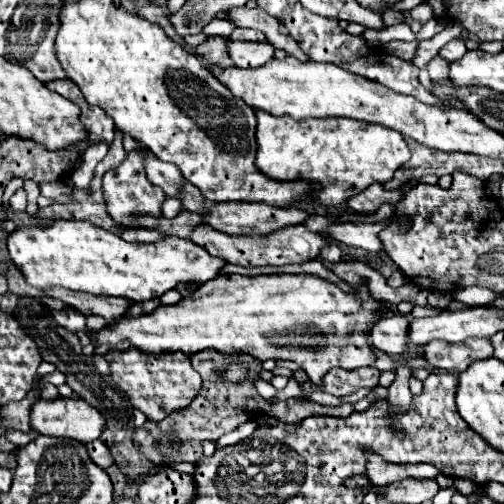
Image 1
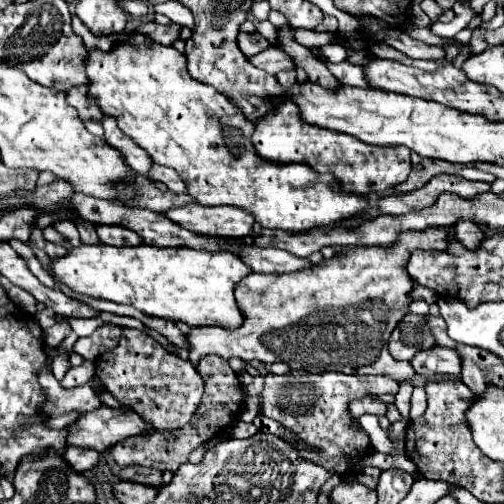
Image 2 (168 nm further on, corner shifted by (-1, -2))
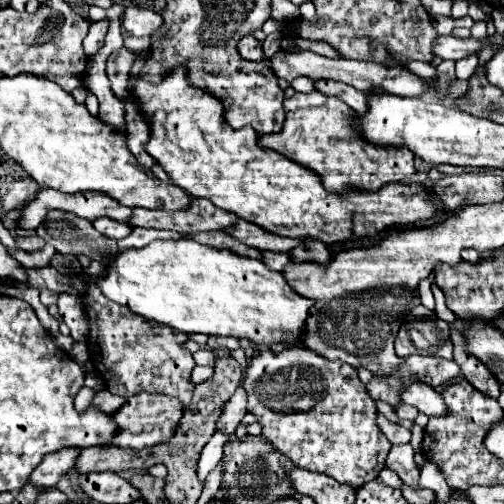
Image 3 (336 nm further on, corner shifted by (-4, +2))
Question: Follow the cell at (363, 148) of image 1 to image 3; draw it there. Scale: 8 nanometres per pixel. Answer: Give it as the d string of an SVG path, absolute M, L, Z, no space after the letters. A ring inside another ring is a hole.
M318 90L310 94L296 92L292 98L284 102L286 122L282 132L266 134L258 138L258 146L270 148L286 158L300 162L320 174L322 184L330 192L344 192L348 186L360 190L378 190L390 182L408 180L414 170L414 154L402 148L384 148L374 146L360 138L360 134L352 128L352 110L342 100L334 96L320 94Z

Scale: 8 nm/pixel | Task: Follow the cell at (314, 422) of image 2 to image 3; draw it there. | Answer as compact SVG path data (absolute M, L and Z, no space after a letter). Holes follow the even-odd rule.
M286 348L282 352L264 350L262 356L252 358L248 364L244 388L248 394L248 412L252 412L262 424L262 434L278 452L292 458L296 466L302 466L310 472L322 472L356 488L374 480L384 468L384 460L392 444L376 426L378 410L352 366L346 366L344 362L326 362L306 348Z

